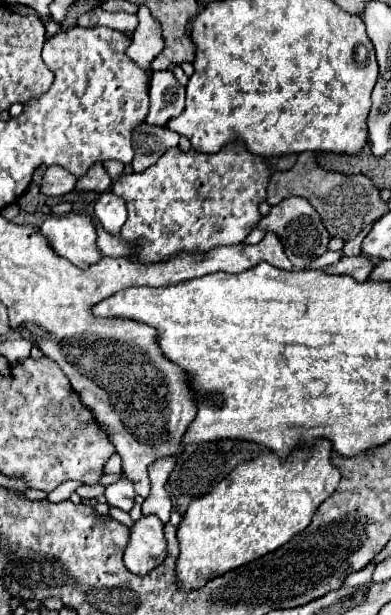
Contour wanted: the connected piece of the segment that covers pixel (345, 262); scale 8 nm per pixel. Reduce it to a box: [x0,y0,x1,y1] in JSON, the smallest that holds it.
[326,255,374,283]

